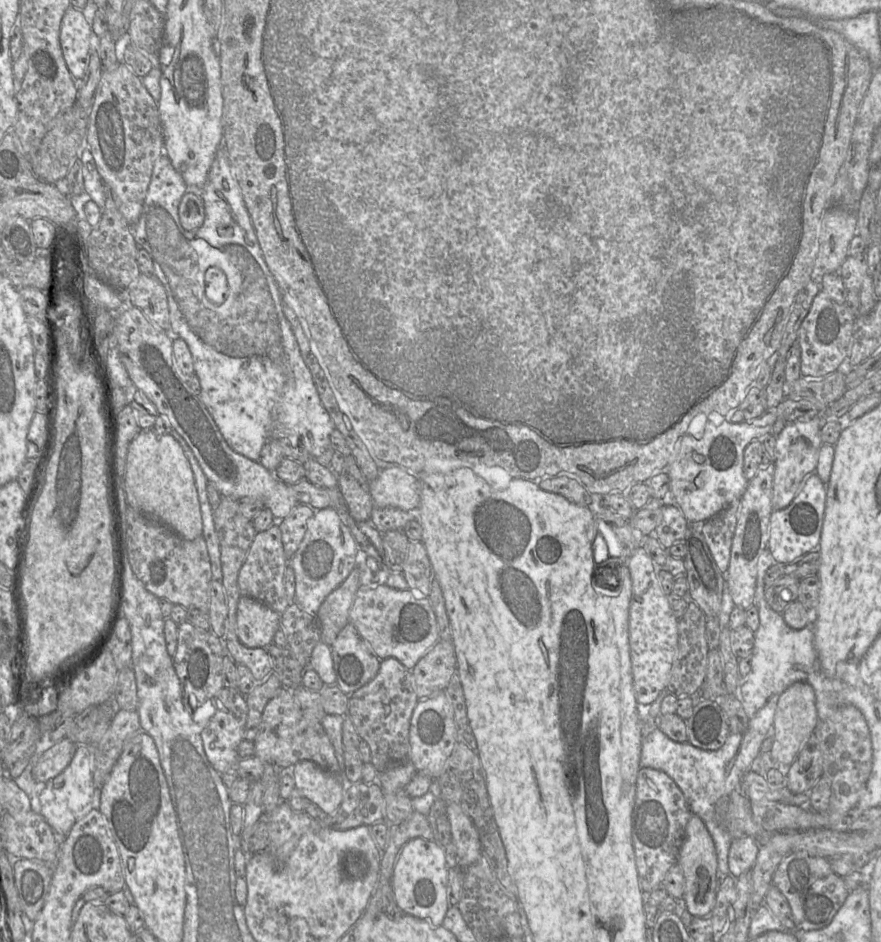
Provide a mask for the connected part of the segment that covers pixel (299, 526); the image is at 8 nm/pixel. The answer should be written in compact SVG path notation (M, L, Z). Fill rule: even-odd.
M298 503L285 519L276 521L281 530L287 566L290 565L292 557L304 538L308 521L314 513L315 511L309 506Z

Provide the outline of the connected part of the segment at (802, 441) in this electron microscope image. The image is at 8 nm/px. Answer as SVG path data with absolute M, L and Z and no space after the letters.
M820 415L805 422L787 423L776 436L772 485L772 509L787 507L800 490L804 480L816 470L820 446Z

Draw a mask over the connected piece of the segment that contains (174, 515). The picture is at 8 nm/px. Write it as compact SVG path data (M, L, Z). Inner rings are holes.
M143 430L128 447L125 473L121 476L127 504L151 520L160 522L183 539L202 536L203 522L195 478L180 444L170 434Z

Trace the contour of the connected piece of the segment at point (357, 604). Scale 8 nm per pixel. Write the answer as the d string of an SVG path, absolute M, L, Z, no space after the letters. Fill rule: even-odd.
M379 584L379 586L377 587L360 587L349 612L349 622L354 625L361 638L365 641L365 643L367 643L369 648L372 650L372 652L379 660L384 660L386 658L395 658L408 670L412 670L414 666L417 664L417 662L439 640L439 630L437 626L437 621L429 599L428 598L417 599L417 597L415 597L415 593L421 593L421 592L419 592L419 590L411 590L411 589L396 590L388 587L385 584Z

